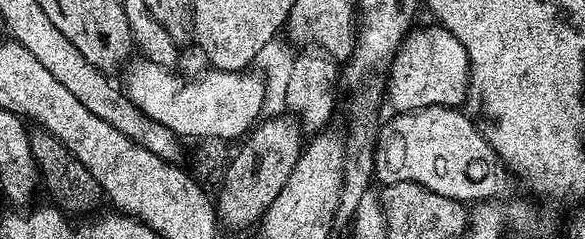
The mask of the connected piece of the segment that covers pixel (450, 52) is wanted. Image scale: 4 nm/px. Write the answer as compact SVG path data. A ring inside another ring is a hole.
M438 23L433 24L420 29L413 28L397 50L401 55L408 55L408 71L404 71L404 79L408 79L408 91L404 91L404 95L412 99L412 111L428 107L459 108L467 100L469 59L466 57L465 46L447 27Z

